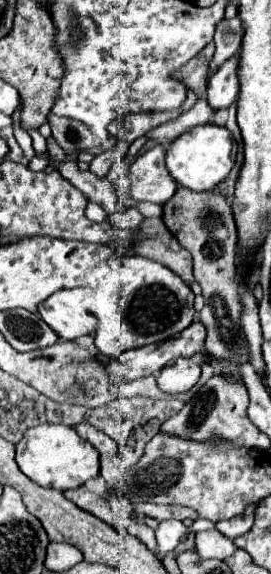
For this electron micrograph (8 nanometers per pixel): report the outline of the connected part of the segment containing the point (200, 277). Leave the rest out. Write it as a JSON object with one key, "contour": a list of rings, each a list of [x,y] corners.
{"contour":[[[178,187],[174,197],[164,203],[162,219],[170,233],[178,239],[178,243],[192,253],[194,277],[200,283],[204,295],[204,309],[198,313],[198,319],[208,331],[206,351],[212,355],[214,361],[226,361],[226,365],[218,371],[220,375],[234,375],[234,379],[244,383],[240,377],[240,365],[248,363],[250,353],[246,351],[246,335],[242,335],[242,301],[238,299],[238,285],[234,281],[238,239],[232,207],[226,197],[216,191],[194,193],[188,187]]]}

